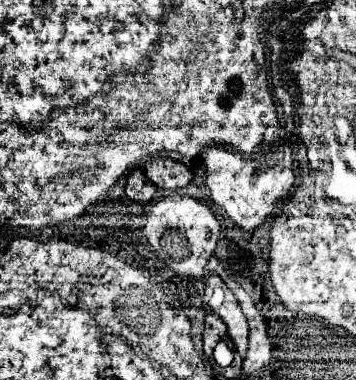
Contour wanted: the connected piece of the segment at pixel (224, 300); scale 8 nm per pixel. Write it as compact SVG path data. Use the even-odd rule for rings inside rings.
M210 274L206 280L204 308L208 314L216 314L218 318L222 318L236 352L244 356L248 350L248 324L234 294L228 290L228 286L220 280L218 274Z

